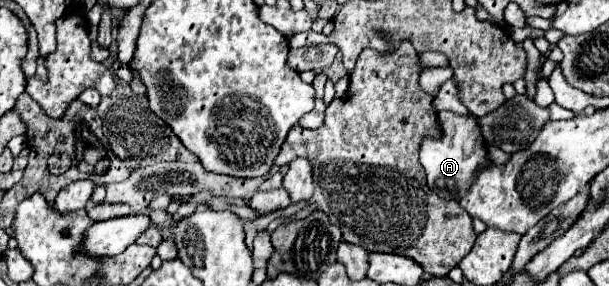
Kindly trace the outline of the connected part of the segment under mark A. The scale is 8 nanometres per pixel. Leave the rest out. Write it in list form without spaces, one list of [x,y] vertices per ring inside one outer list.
[[[439,112],[439,124],[443,128],[441,140],[423,140],[421,144],[421,164],[427,172],[427,186],[441,198],[459,200],[473,182],[473,174],[487,162],[481,128],[475,116],[463,118],[453,112]]]

